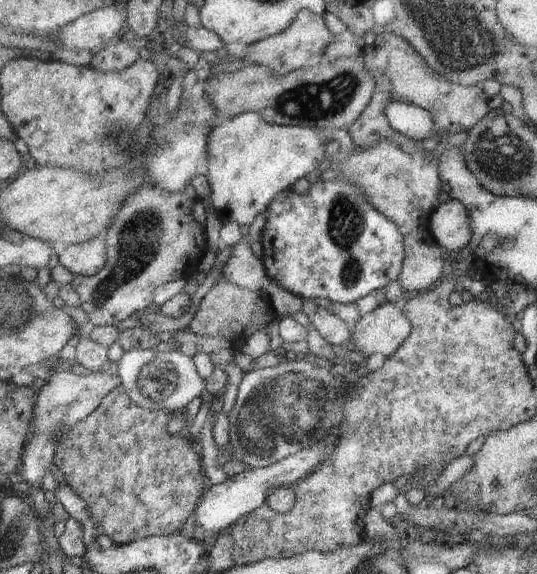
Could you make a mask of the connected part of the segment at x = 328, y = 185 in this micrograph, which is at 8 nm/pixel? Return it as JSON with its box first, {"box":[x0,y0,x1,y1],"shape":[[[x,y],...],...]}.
{"box":[259,175,407,305],"shape":[[[338,175],[331,181],[313,183],[304,194],[281,193],[266,212],[267,221],[259,241],[264,249],[262,260],[269,277],[304,300],[328,299],[347,305],[384,289],[392,280],[399,280],[407,256],[405,236],[398,225],[374,207],[346,177]]]}

